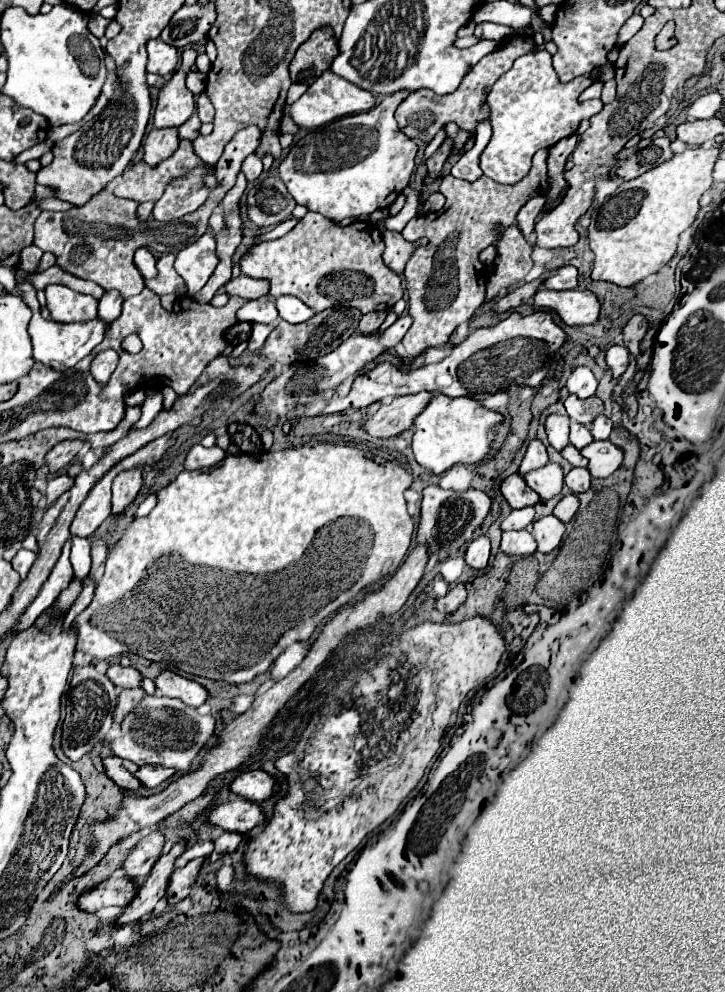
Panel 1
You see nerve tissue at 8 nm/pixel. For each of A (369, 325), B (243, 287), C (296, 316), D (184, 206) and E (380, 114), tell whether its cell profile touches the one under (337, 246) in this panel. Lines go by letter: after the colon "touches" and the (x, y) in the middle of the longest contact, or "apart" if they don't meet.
A: touches (375, 311)
B: touches (259, 278)
C: touches (301, 300)
D: apart
E: touches (321, 214)

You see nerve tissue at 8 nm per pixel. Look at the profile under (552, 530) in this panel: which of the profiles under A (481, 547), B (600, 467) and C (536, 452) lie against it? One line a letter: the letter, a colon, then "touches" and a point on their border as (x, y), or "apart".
A: apart
B: apart
C: apart

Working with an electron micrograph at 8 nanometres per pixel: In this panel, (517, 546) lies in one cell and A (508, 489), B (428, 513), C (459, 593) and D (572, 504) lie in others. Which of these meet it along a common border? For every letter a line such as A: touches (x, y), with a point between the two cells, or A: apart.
A: apart
B: apart
C: apart
D: apart

